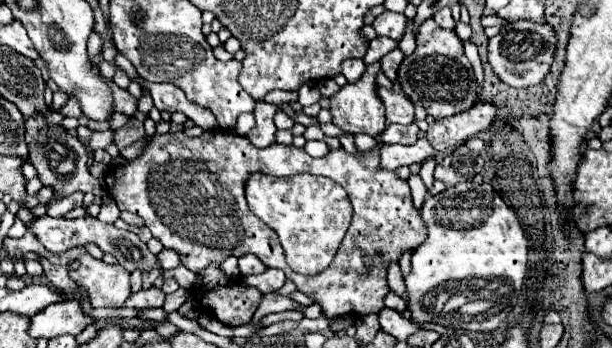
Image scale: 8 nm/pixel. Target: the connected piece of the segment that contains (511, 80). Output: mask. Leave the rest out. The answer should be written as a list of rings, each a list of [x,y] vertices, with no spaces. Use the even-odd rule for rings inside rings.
[[[515,21],[503,25],[501,31],[489,39],[489,65],[497,77],[511,87],[531,87],[545,79],[553,65],[557,49],[557,33],[549,23]]]

